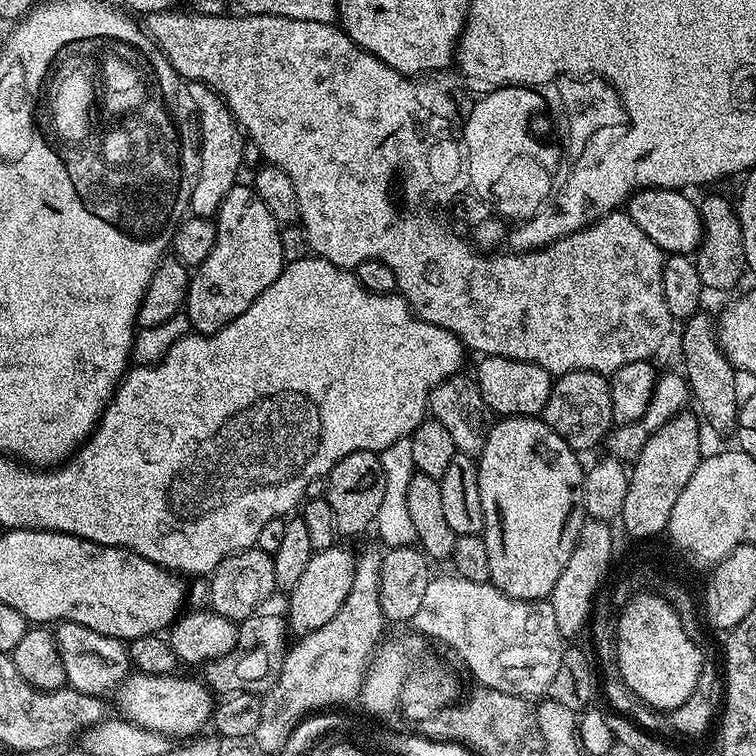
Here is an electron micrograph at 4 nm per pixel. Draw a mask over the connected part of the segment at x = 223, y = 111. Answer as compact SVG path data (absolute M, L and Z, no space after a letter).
M192 82L187 85L186 96L192 99L192 104L196 107L196 116L194 112L194 120L200 123L200 140L198 136L198 148L200 144L200 169L195 169L194 175L196 181L192 187L192 197L188 203L191 215L215 217L217 210L222 206L222 198L226 198L226 194L230 194L230 190L241 179L240 170L245 167L243 160L243 144L246 141L245 133L236 122L236 117L225 104L223 96L216 91L215 88Z

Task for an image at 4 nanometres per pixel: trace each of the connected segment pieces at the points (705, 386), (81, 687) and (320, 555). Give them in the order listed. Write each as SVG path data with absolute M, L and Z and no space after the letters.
M701 310L683 321L684 333L680 336L680 352L684 355L683 375L688 382L688 391L694 404L700 407L703 423L712 428L735 429L740 414L741 401L736 400L738 373L732 363L724 357L720 341L716 338L717 321Z
M65 620L55 625L54 635L62 666L66 666L67 687L87 696L103 697L107 688L108 691L115 689L116 685L129 676L130 665L125 641L98 634L98 630L90 630L90 626Z
M333 546L321 552L313 552L310 562L306 562L302 578L298 578L296 585L287 593L286 623L297 637L318 630L318 626L326 626L326 622L330 622L330 618L338 614L342 602L346 602L346 594L350 594L350 585L354 583L357 553L340 547Z

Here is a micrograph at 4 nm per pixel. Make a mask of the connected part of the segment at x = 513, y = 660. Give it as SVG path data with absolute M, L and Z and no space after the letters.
M452 572L431 577L422 603L410 624L419 635L433 641L440 640L452 648L481 687L524 699L541 697L547 691L566 647L565 639L555 621L551 601L510 599L490 582L470 582Z

